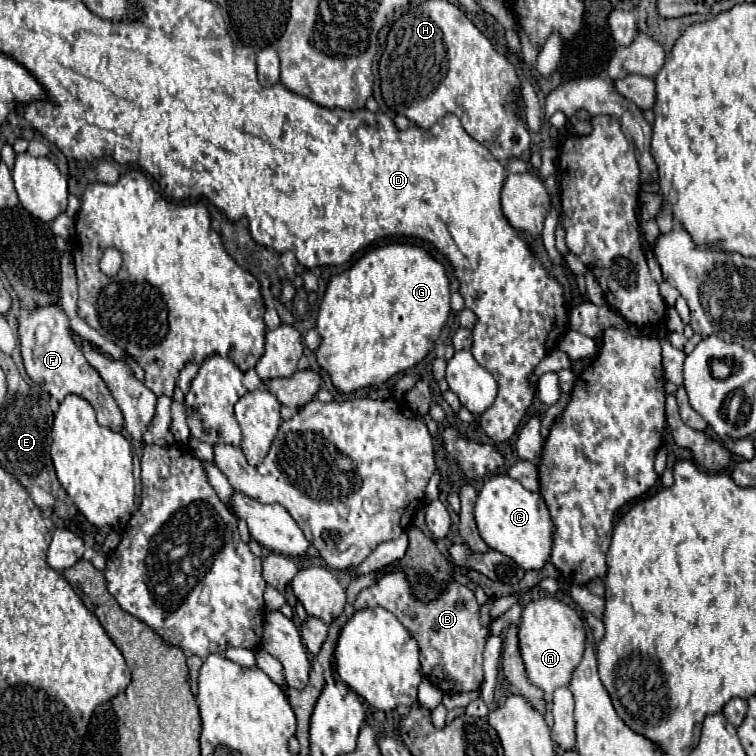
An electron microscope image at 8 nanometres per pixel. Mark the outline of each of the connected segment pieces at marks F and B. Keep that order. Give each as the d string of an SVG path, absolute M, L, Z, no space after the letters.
M60 303L36 307L24 317L18 317L18 335L20 335L20 351L22 351L24 367L34 383L38 383L44 391L48 391L58 401L62 401L64 395L68 393L84 397L96 409L100 425L110 427L112 431L122 429L122 411L116 405L112 393L108 391L98 371L86 361L82 349L76 345L70 333L70 319Z
M404 571L386 573L380 581L372 587L362 589L354 609L368 609L368 607L384 607L394 613L406 629L410 629L420 645L420 663L422 675L434 683L442 693L456 695L480 689L484 681L482 673L482 651L488 637L488 627L480 623L480 605L474 593L466 587L450 579L446 591L434 599L434 603L422 603L416 599L412 585Z

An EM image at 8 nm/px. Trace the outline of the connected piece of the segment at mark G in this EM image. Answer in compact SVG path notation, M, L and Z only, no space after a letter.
M386 243L374 247L328 283L316 321L316 331L322 335L316 361L328 371L334 387L342 393L380 385L414 367L430 353L450 317L450 311L450 281L446 269L428 249L410 243Z

